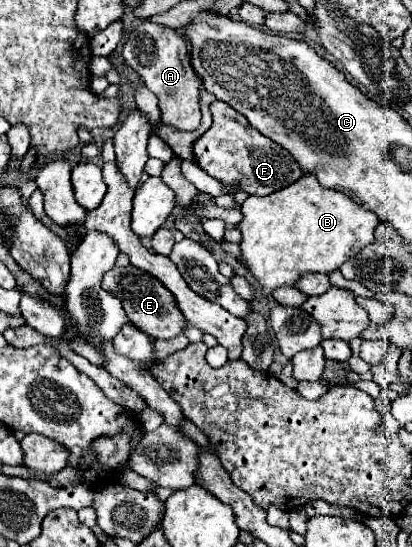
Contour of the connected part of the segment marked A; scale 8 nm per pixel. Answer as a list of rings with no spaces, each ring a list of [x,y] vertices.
[[[143,21],[131,33],[129,41],[123,47],[125,61],[143,77],[149,91],[153,91],[159,99],[161,121],[179,131],[193,131],[199,127],[201,111],[199,111],[199,87],[201,81],[195,77],[193,67],[187,57],[187,43],[169,27]]]

